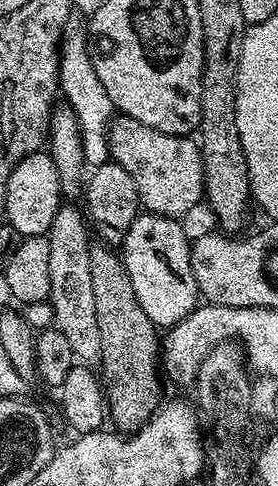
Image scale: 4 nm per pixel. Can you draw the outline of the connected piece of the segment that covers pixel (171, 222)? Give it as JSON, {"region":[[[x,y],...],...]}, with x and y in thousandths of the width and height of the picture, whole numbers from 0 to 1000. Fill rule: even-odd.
{"region":[[[504,438],[475,455],[453,492],[432,504],[439,539],[475,570],[489,619],[572,675],[608,677],[716,630],[719,609],[683,535],[687,494],[637,449],[608,442]]]}

